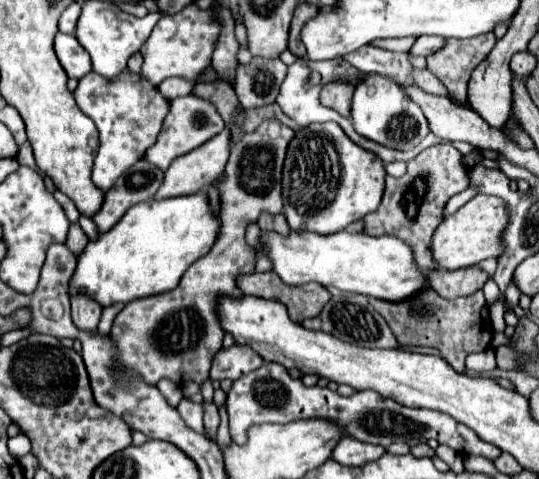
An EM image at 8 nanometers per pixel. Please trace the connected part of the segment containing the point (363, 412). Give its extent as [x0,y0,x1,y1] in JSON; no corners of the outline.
[226,362,502,462]

